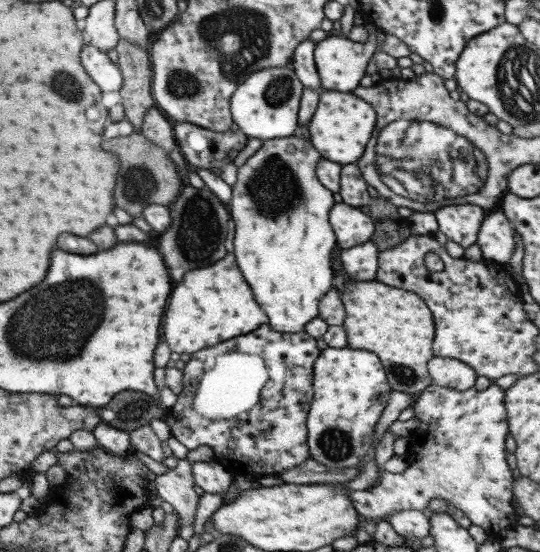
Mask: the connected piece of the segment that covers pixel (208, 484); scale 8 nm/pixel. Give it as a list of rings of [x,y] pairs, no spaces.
[[[214,460],[193,463],[192,475],[194,476],[194,483],[209,494],[226,492],[235,479],[234,475]]]

